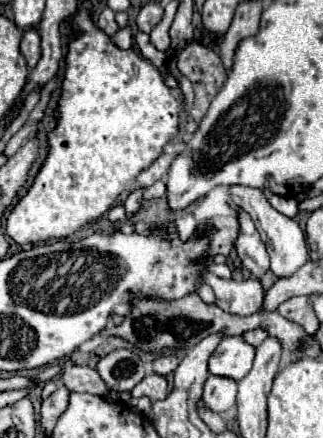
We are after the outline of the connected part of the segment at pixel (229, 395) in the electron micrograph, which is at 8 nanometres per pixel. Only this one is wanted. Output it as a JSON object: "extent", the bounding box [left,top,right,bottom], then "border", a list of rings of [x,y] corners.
{"extent":[202,376,236,412],"border":[[[208,376],[202,392],[204,404],[214,412],[226,412],[236,402],[236,380],[226,376]]]}

